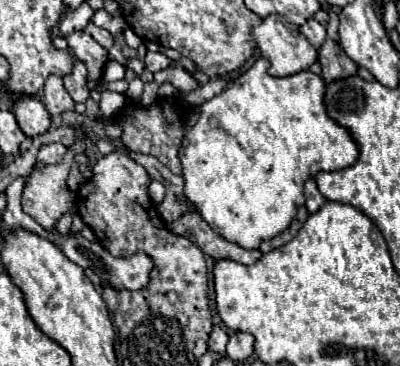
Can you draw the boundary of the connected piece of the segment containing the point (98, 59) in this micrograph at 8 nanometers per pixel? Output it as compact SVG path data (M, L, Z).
M76 32L76 34L70 34L66 38L70 50L74 52L74 56L78 60L82 60L88 68L88 78L98 82L102 78L102 70L108 62L108 50L102 48L92 36L88 36L86 32Z

